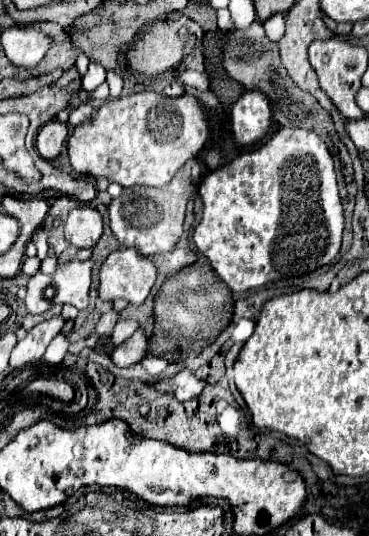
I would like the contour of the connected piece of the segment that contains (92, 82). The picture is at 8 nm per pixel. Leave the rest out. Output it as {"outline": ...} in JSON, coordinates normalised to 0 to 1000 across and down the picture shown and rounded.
{"outline":[[[244,116],[238,134],[233,134],[233,142],[222,146],[222,164],[244,172],[244,168],[260,168],[276,153],[287,153],[287,131],[282,131],[271,119]]]}

